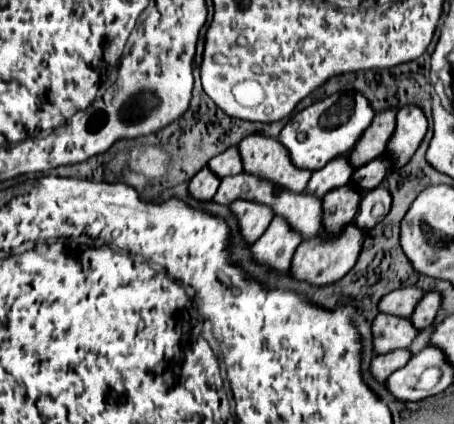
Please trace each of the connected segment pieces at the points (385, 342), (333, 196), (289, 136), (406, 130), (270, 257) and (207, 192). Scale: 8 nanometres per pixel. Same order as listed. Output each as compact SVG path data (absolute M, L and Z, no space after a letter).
M378 314L374 324L374 350L378 354L386 354L394 348L410 348L412 340L420 330L410 326L410 318L400 318L392 314Z
M350 184L334 188L322 198L322 206L324 206L322 228L326 232L336 234L340 226L346 226L356 218L360 206L360 192Z
M334 92L290 118L278 140L288 148L294 166L320 170L328 160L352 150L372 120L372 104L362 92Z
M404 106L398 110L396 130L386 148L386 152L392 156L394 170L410 160L410 156L420 146L426 130L428 130L428 122L418 106Z
M274 218L268 230L254 242L252 254L258 262L274 266L278 272L284 272L290 268L292 254L296 252L296 246L300 242L300 234L296 234L292 226L288 226L282 218Z
M204 166L190 180L190 192L198 200L212 200L214 194L216 194L216 190L218 190L218 186L220 186L220 178L208 166Z

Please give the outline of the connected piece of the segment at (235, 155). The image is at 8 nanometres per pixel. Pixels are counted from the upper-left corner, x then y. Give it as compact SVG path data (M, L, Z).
M230 146L230 148L224 150L222 154L214 156L214 158L208 162L208 166L210 166L212 170L216 170L216 174L218 174L220 178L224 178L224 176L228 176L228 174L240 172L240 170L242 170L242 156L240 156L238 146Z

